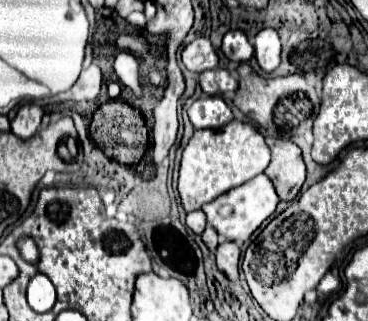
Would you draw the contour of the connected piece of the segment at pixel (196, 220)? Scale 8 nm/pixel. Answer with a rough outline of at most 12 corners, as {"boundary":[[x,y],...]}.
{"boundary":[[201,210],[187,214],[187,226],[195,234],[205,228],[205,214]]}

